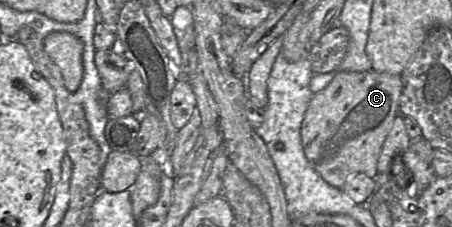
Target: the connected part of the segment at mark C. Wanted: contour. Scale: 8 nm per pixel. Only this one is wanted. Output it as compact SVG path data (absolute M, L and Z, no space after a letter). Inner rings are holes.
M373 69L363 72L340 72L335 75L332 81L321 91L313 94L301 124L300 135L304 154L311 167L321 176L330 186L342 189L346 181L357 173L364 173L370 178L375 179L378 160L381 154L383 143L391 130L393 122L399 113L399 98L402 90L401 75L376 72Z

